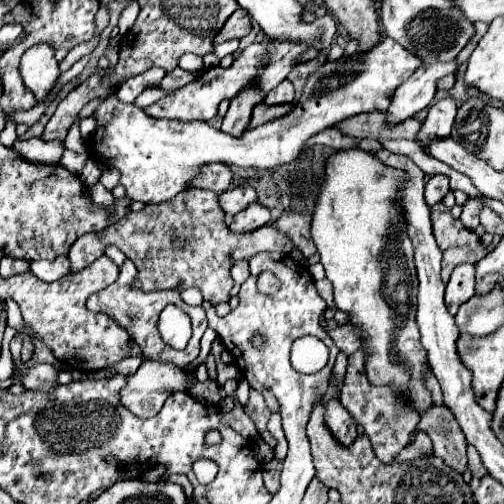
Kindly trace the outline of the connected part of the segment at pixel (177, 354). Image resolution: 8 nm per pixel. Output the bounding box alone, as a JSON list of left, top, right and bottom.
[86,260,208,366]

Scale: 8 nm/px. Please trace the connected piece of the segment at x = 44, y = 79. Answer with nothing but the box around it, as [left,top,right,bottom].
[19,42,60,100]

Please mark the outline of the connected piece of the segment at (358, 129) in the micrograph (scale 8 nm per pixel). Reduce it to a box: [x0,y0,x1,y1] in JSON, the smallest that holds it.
[336,112,420,140]

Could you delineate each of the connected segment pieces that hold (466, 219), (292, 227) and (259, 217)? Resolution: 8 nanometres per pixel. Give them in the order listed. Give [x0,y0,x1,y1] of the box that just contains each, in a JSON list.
[[460,198,484,230],[272,210,316,258],[230,202,270,232]]

